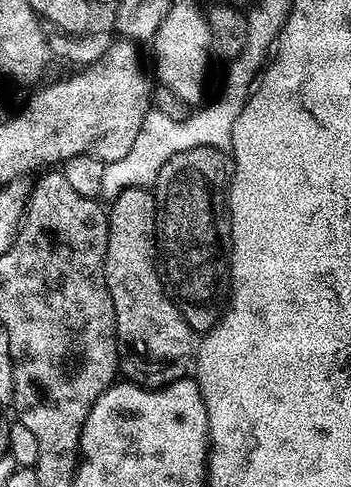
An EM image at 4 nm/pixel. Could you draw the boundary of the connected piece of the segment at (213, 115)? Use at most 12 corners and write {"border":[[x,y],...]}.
{"border":[[248,24],[223,97],[174,122],[152,108],[99,197],[154,186],[178,153],[230,150],[279,25]]}

